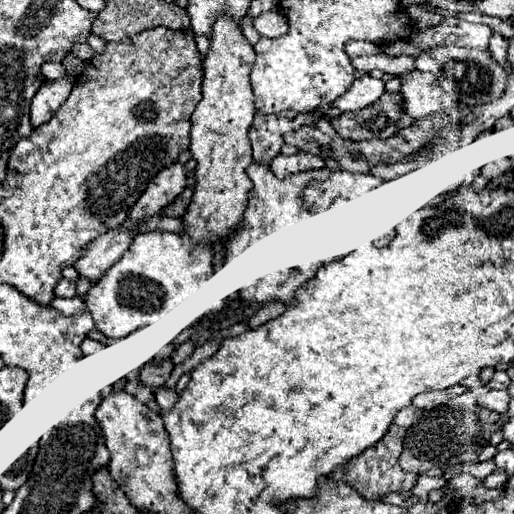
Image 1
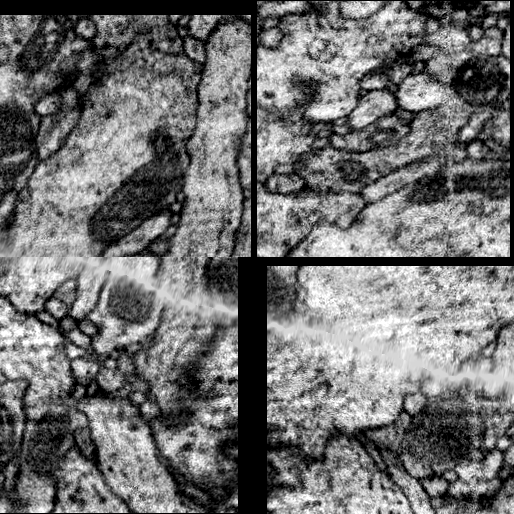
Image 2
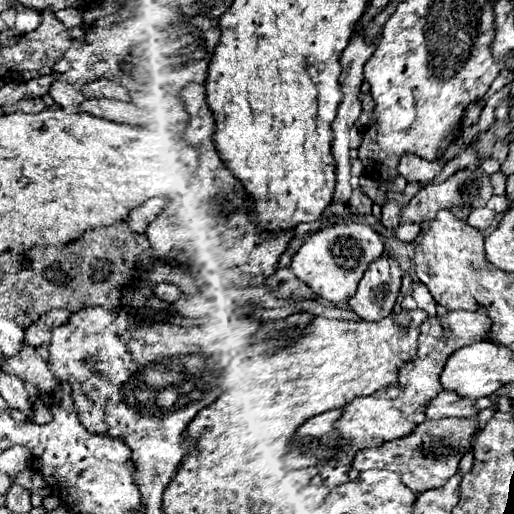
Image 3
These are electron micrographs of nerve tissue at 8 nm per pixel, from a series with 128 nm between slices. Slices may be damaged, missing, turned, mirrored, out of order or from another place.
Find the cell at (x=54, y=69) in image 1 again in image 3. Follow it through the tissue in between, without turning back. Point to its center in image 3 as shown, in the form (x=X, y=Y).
(x=426, y=458)

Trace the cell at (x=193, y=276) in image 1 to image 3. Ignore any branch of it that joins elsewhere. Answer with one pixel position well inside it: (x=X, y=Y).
(x=332, y=263)

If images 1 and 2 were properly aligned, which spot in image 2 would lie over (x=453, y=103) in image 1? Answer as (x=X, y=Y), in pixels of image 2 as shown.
(x=450, y=108)

